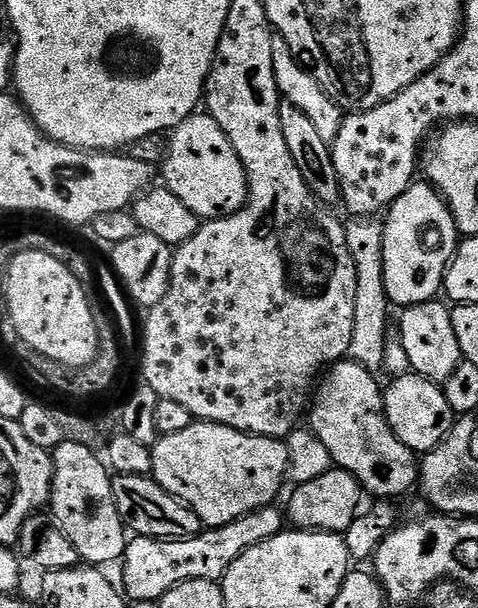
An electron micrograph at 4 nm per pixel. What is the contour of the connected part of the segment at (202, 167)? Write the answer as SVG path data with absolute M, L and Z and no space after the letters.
M194 113L172 128L167 139L163 170L164 186L202 221L235 214L249 196L245 170L231 141L227 141L227 133L223 133L207 113Z

